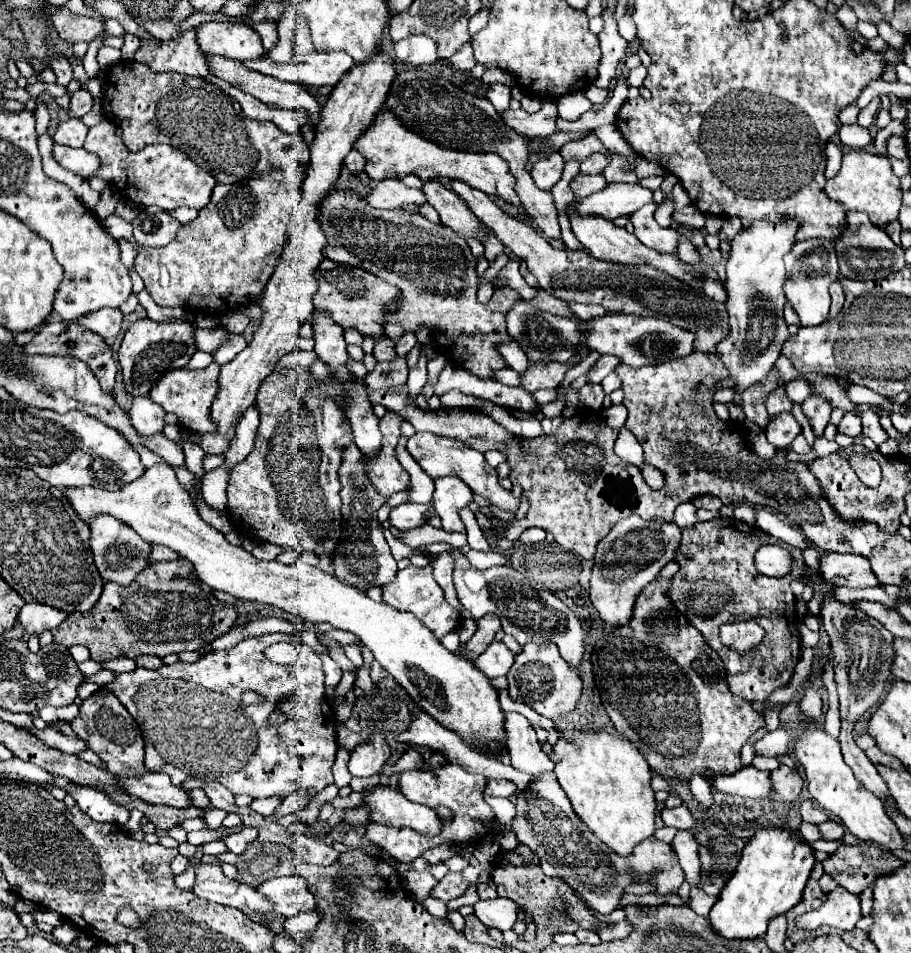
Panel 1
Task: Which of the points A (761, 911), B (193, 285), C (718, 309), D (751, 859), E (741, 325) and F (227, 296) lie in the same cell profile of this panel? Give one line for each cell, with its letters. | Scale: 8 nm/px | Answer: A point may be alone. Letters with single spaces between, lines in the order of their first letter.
A D
B F
C
E

